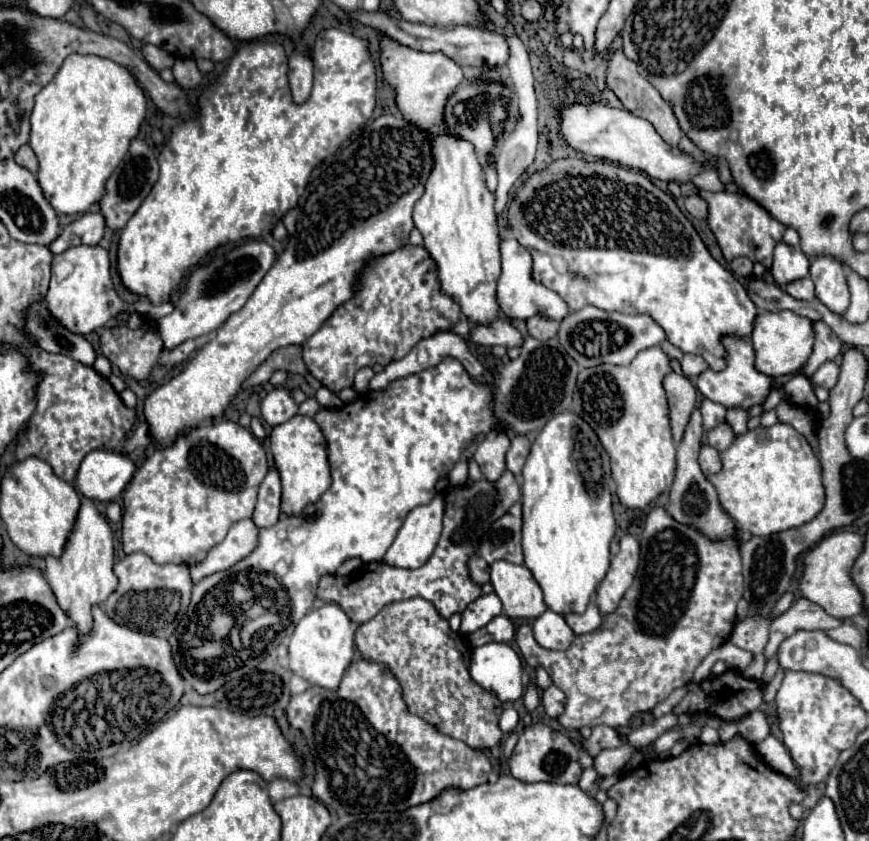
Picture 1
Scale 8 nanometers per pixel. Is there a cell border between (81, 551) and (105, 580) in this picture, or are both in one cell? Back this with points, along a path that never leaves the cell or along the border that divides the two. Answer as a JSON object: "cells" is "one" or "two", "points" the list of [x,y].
{"cells":"one","points":[[100,569]]}

